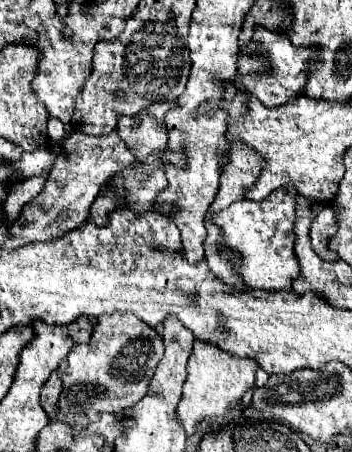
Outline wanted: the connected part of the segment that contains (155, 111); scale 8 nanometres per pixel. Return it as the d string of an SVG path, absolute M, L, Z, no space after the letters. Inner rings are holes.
M167 101L167 103L155 103L155 105L151 105L149 109L145 109L145 113L153 115L157 121L163 121L163 119L165 119L165 111L171 109L171 107L175 107L173 101Z

